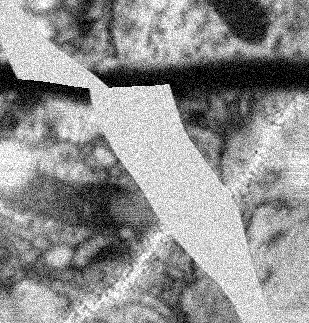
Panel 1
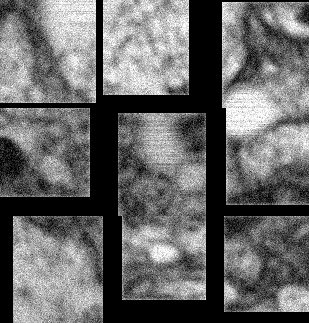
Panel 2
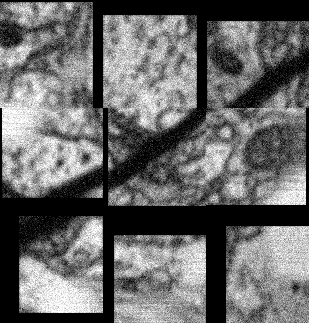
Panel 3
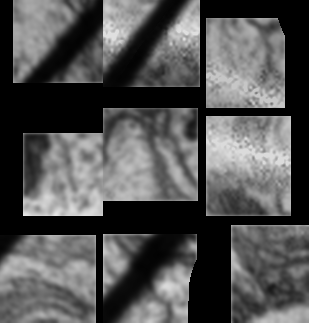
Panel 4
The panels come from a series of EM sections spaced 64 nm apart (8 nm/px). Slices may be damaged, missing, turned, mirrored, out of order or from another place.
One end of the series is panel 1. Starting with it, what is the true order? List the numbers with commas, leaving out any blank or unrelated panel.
1, 2, 3, 4

